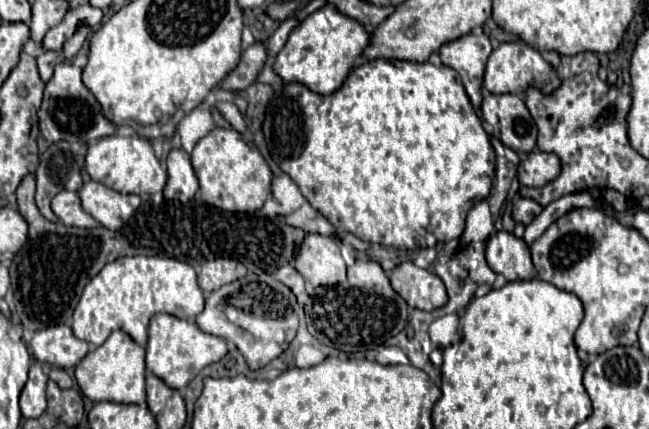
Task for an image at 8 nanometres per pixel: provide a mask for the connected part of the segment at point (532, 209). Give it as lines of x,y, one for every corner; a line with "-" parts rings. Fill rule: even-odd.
517,198
515,206
513,206
513,218
515,218
515,222
523,222
527,226
537,214
541,214
541,210
543,210
543,206
537,204
535,200

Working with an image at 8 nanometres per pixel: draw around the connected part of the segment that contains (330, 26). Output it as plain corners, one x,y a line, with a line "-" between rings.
327,4
307,16
301,26
297,26
289,34
287,44
273,60
273,70
277,76
283,78
283,82
305,84
311,92
317,92
321,96
333,94
347,78
351,64
369,44
369,36
371,34
361,24
357,24
357,20
341,16
331,4

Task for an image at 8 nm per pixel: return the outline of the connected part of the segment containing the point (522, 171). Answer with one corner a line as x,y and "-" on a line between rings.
531,152
527,158
523,158
517,176
523,186
545,186
547,182
553,182
559,172
561,162
555,154

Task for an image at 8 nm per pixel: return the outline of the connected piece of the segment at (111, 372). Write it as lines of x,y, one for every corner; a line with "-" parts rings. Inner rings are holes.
115,330
103,346
89,352
75,366
75,380
83,396
91,402
117,400
119,404
145,404
145,348
135,344
131,336
121,330

